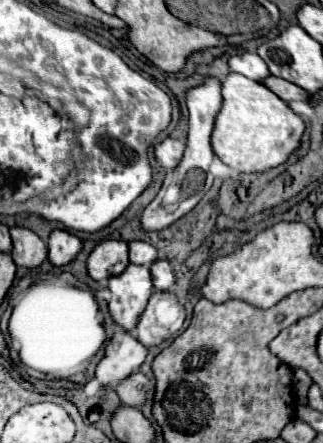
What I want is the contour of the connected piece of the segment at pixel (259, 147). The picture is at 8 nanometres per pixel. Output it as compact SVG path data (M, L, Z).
M229 74L221 82L223 102L215 116L211 144L213 154L235 172L261 172L283 164L299 146L303 120L287 108L271 90L241 74Z

